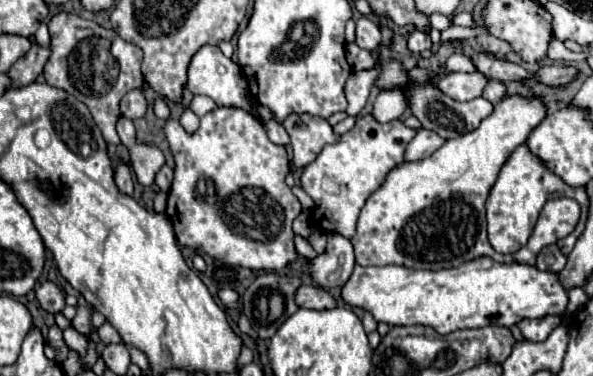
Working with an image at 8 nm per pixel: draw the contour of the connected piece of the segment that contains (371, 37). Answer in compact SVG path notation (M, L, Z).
M361 17L357 21L357 45L361 49L367 49L367 51L377 51L381 43L381 31L379 31L379 25L367 17Z

